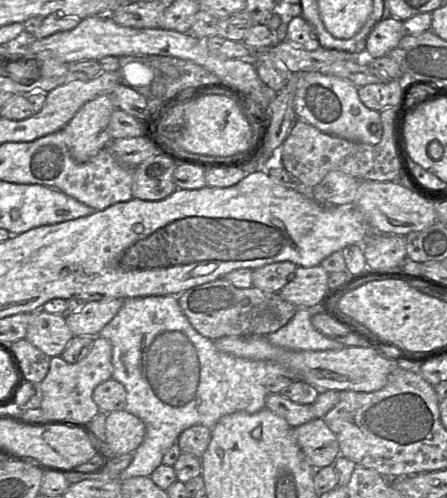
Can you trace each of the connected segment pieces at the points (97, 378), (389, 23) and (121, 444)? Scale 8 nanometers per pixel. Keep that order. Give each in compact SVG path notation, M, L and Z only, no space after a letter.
M96 336L88 354L76 363L68 363L61 356L50 358L49 370L40 382L42 390L42 409L45 419L55 418L72 421L79 425L88 423L100 412L92 398L96 386L112 378L112 346L103 337Z
M388 17L379 21L366 40L363 59L375 59L387 55L403 38L403 21Z
M126 410L107 413L105 436L112 454L134 453L143 442L145 432L143 421Z

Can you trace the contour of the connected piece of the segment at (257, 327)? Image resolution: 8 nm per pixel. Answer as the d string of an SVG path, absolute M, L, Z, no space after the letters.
M224 278L195 286L174 296L177 296L193 328L211 340L224 336L266 336L286 325L298 309L283 300L279 293L256 287L237 288Z

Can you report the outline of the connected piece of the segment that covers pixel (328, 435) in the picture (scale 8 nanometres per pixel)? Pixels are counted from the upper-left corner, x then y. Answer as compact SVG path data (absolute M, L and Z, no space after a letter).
M314 418L293 428L293 434L298 446L315 470L334 466L334 462L340 456L339 444L323 418Z

